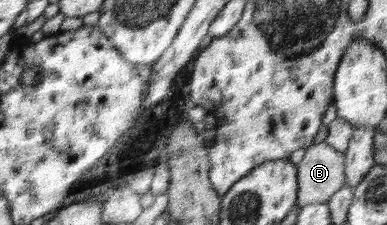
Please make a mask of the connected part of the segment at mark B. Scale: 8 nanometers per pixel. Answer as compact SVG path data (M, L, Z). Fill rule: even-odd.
M325 141L308 147L297 165L300 207L327 202L344 186L344 153Z

